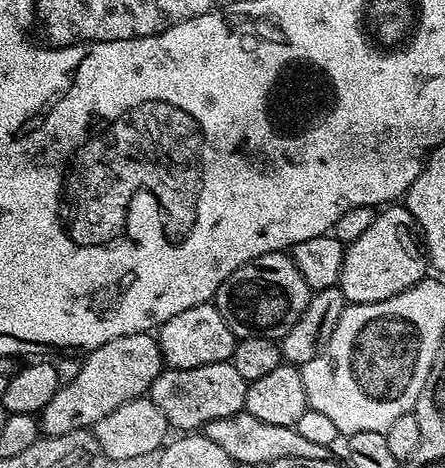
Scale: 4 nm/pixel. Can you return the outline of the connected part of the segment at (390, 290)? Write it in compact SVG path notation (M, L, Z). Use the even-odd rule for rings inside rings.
M391 203L375 216L372 227L360 235L360 239L345 246L346 254L340 271L337 288L342 290L352 305L380 303L408 291L417 281L427 276L428 258L420 240L420 230L414 216L405 204Z

